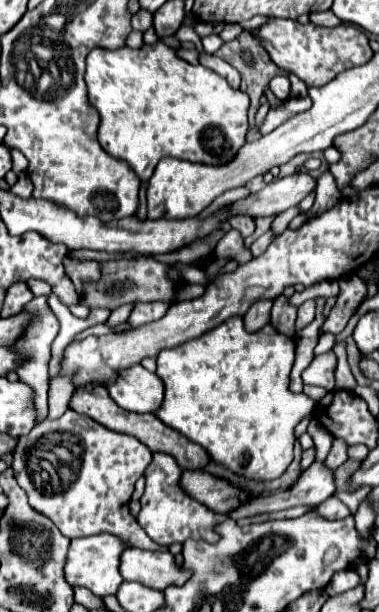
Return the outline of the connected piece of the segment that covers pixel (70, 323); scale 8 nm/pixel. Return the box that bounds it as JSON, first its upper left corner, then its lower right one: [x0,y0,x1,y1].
[48,294,88,380]

